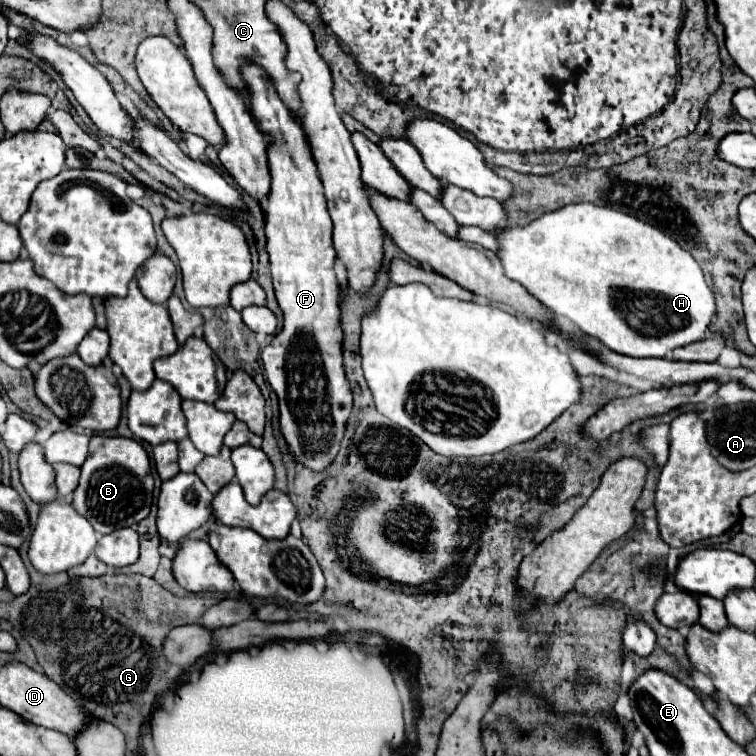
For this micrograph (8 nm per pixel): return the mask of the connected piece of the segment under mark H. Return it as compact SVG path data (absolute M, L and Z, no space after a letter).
M452 185L442 187L440 203L462 225L478 225L488 233L500 227L494 233L498 243L496 255L504 265L506 275L522 283L526 291L546 305L556 317L566 319L582 333L600 339L608 349L630 357L666 357L676 347L708 337L708 325L716 307L704 273L688 251L684 251L672 237L656 231L652 225L616 209L578 203L544 213L528 225L506 227L506 213L500 201L478 197Z

